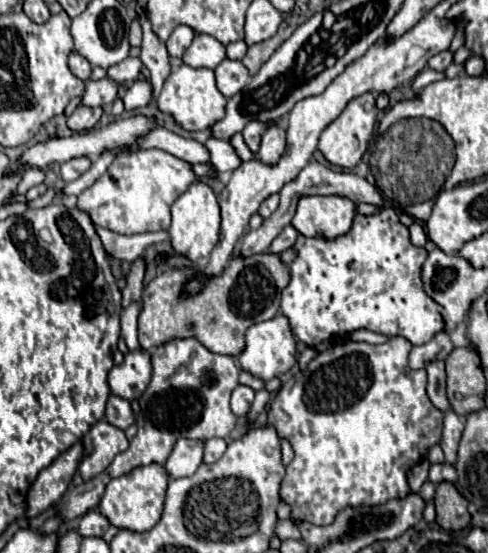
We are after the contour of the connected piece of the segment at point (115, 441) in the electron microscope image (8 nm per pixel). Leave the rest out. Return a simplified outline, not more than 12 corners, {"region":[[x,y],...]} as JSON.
{"region":[[106,419],[80,439],[77,472],[84,481],[102,473],[128,449],[124,431]]}

